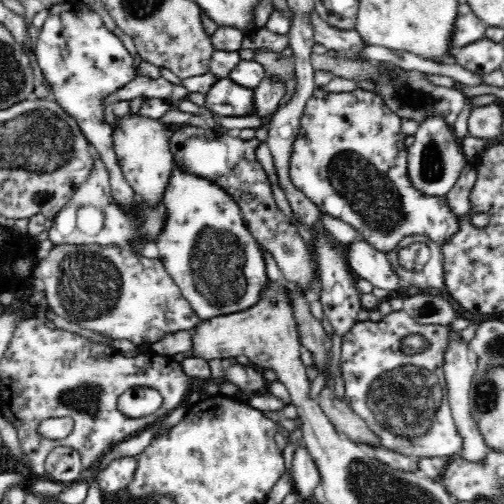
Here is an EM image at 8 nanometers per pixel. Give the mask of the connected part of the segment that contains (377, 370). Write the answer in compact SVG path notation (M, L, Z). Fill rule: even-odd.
M404 309L384 316L379 322L358 322L348 334L342 337L339 368L344 380L345 403L356 416L368 423L368 426L382 439L388 450L404 456L432 458L435 456L455 457L462 446L456 425L451 415L449 400L443 384L446 353L451 343L449 325L417 324ZM420 333L428 339L428 350L422 355L406 356L398 351L398 342L404 334Z

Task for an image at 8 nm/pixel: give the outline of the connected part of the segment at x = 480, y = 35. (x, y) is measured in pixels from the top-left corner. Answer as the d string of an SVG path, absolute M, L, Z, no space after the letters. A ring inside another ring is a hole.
M468 3L459 4L452 24L452 32L448 39L448 48L453 51L474 42L474 40L484 39L484 30L487 26L470 12Z

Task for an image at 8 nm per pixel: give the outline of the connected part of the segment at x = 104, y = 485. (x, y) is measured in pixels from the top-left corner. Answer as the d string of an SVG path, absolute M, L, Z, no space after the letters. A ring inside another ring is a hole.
M134 456L114 458L100 470L100 464L96 463L98 470L95 472L94 478L98 488L103 492L118 492L122 488L126 488L137 470L137 464L138 461Z

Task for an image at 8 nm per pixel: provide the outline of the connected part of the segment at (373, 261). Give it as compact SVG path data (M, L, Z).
M359 240L346 248L346 262L353 268L353 272L359 278L365 278L371 282L374 287L389 290L394 296L398 295L399 290L410 286L394 271L384 254L374 251Z

